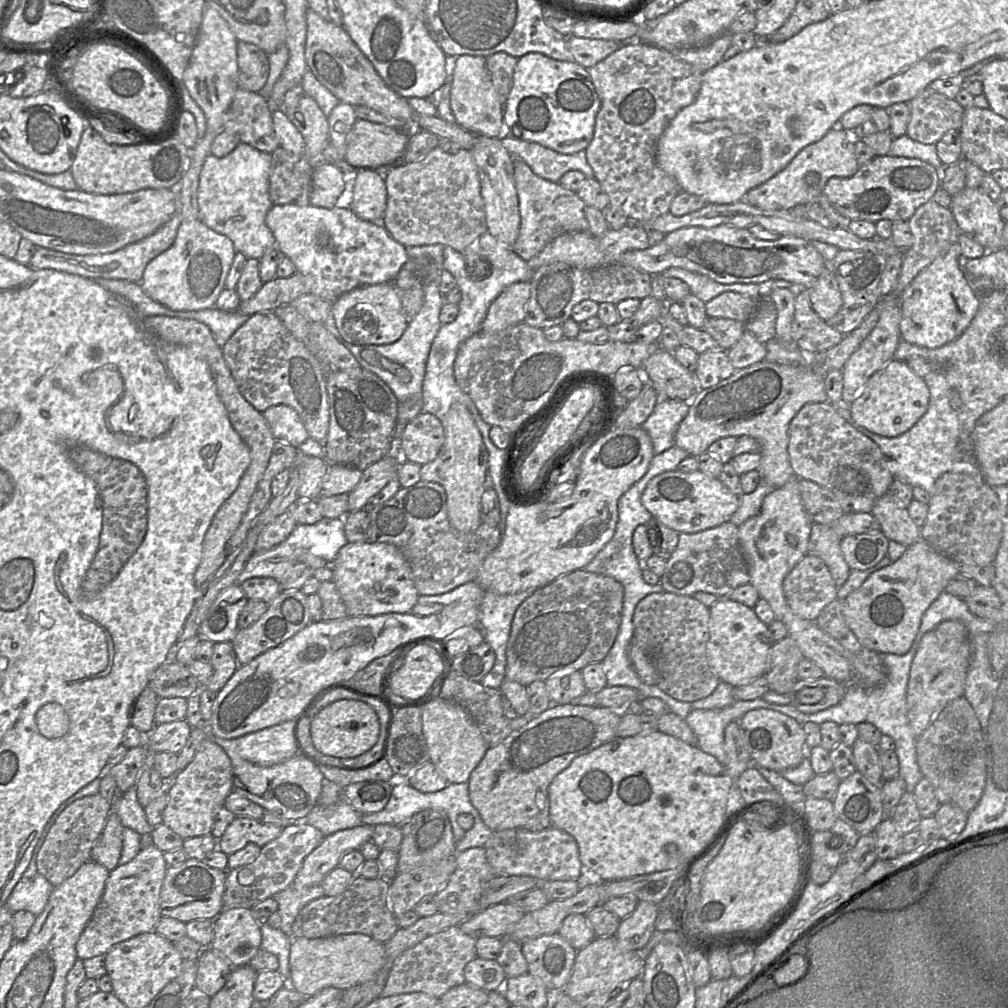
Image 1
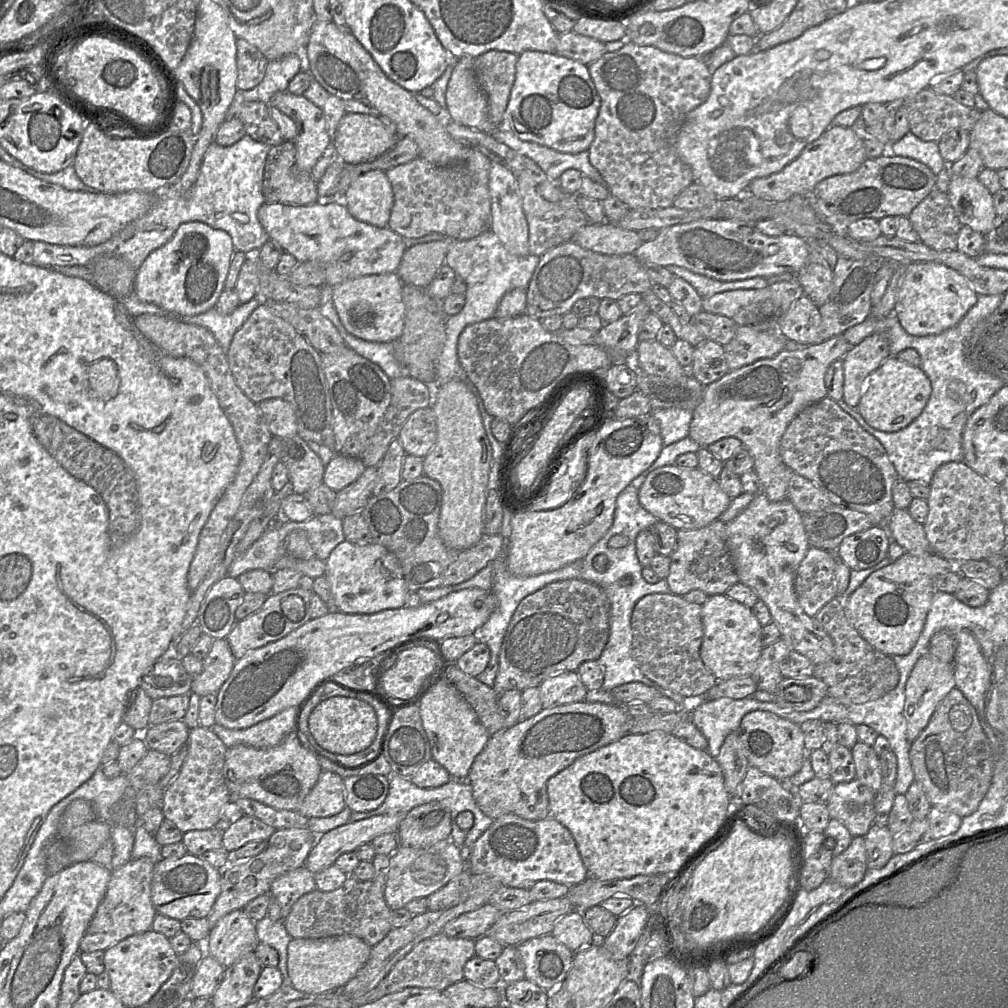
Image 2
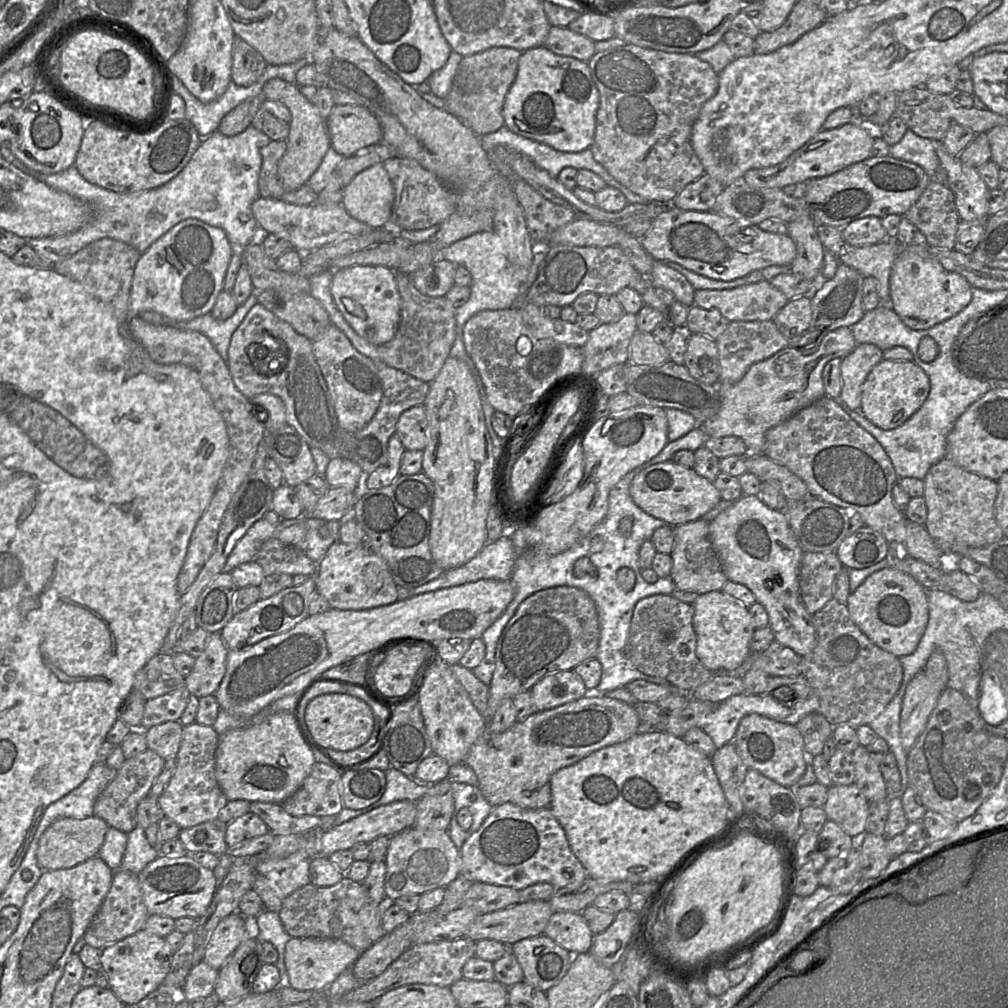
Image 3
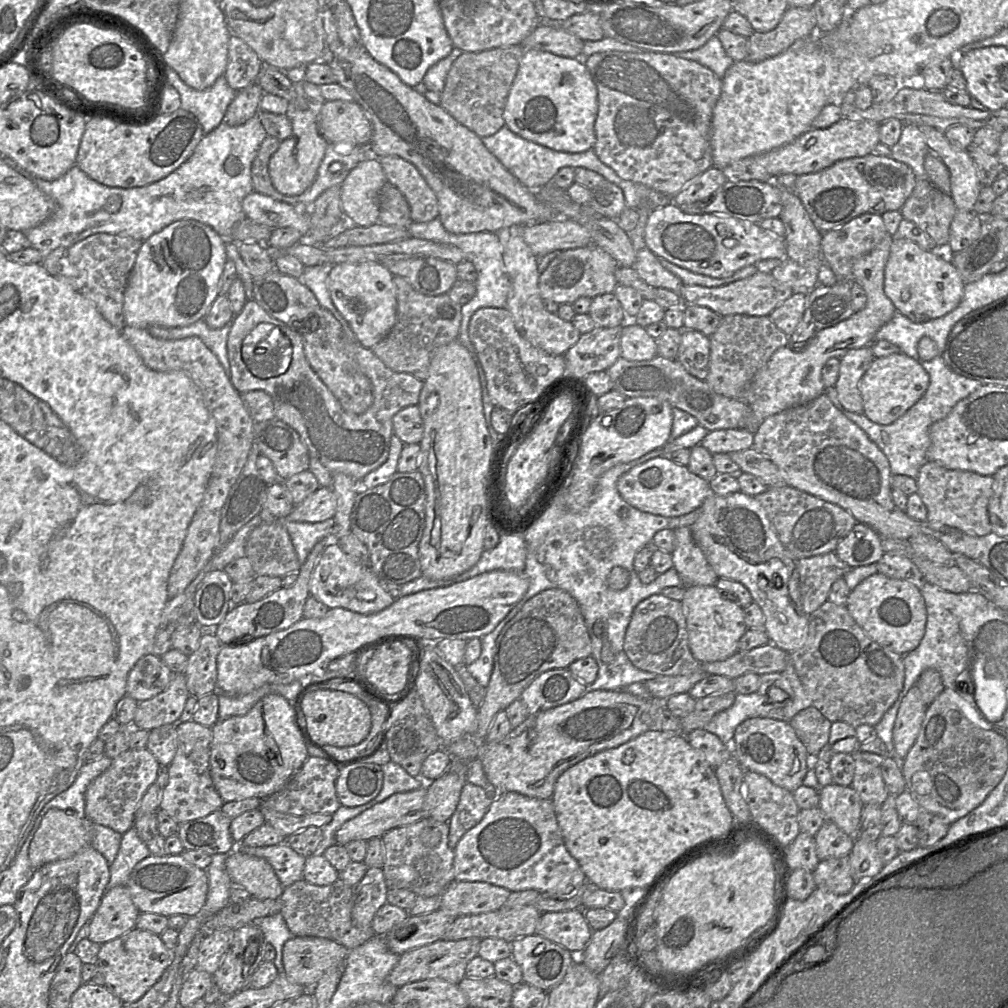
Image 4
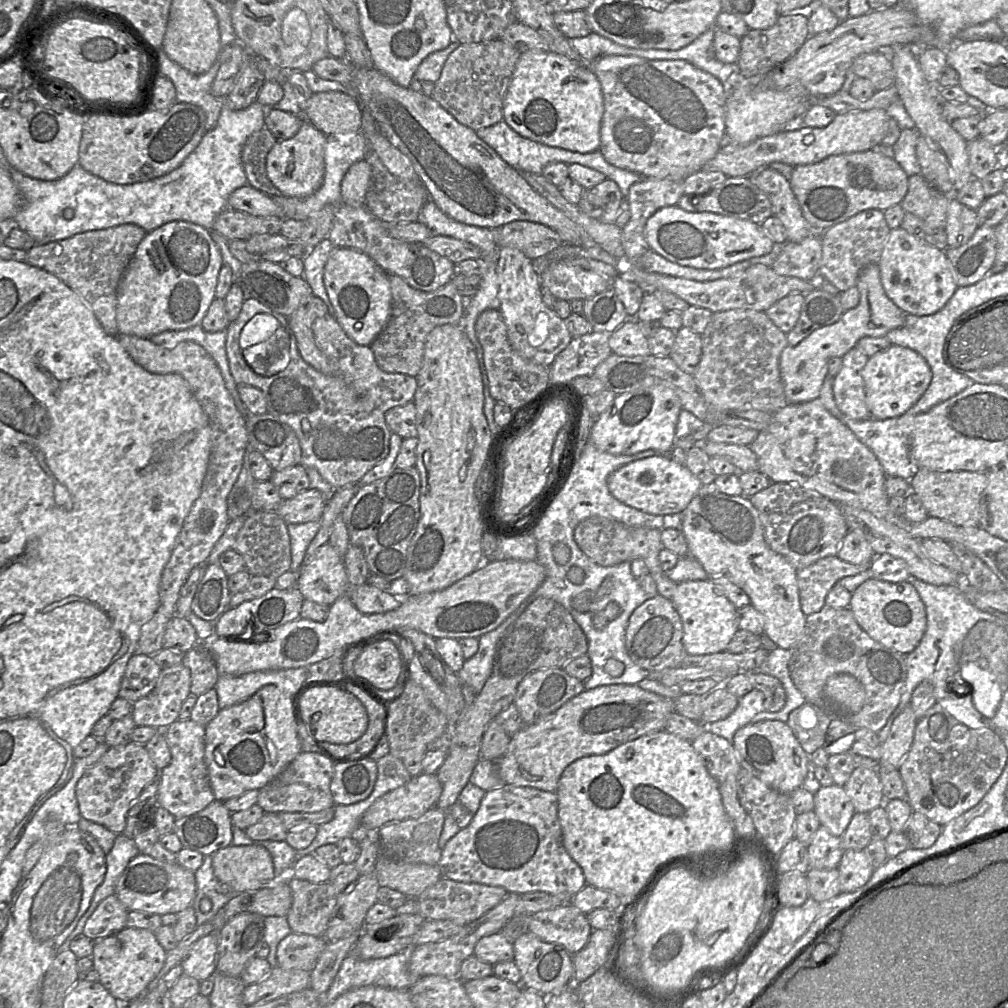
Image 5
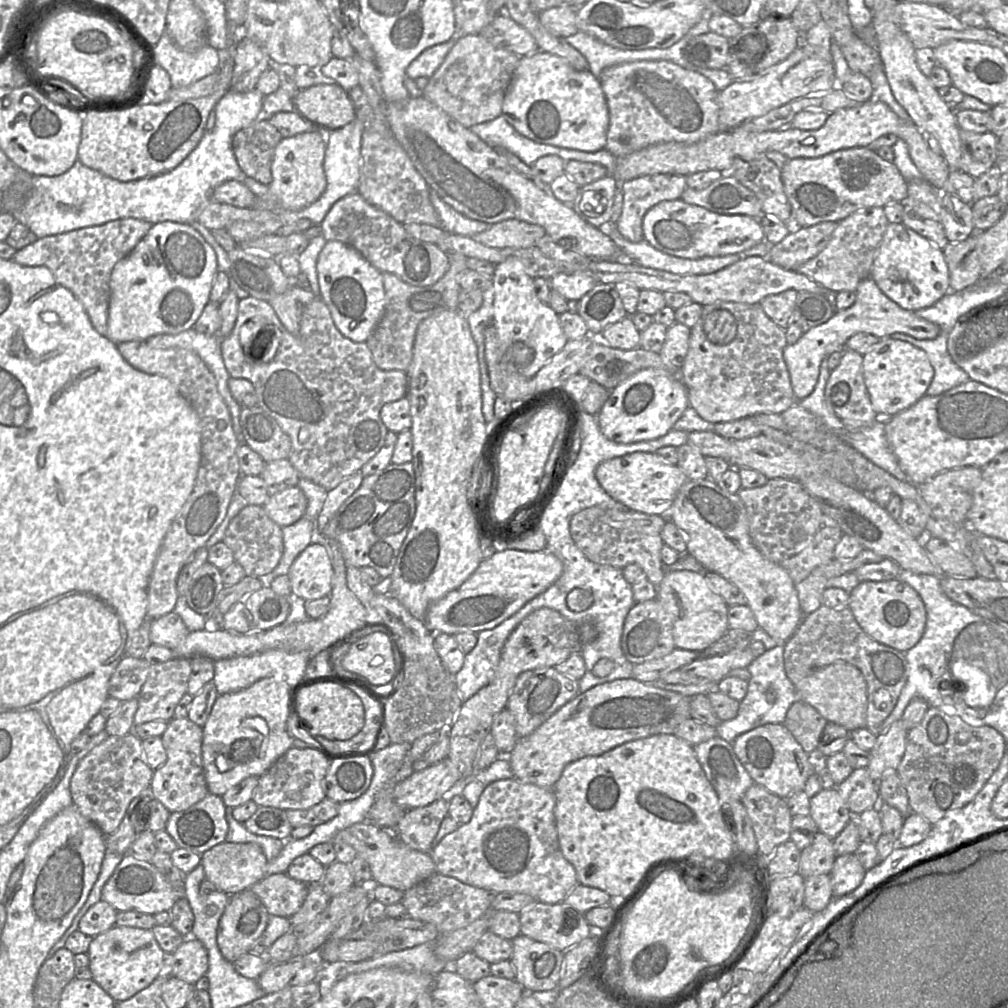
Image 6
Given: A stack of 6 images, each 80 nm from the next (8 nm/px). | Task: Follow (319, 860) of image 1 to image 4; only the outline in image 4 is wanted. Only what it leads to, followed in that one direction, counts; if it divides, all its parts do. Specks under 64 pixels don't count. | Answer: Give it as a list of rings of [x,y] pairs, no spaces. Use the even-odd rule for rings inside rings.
[[[426,785],[416,790],[401,792],[391,795],[382,802],[379,802],[354,818],[346,821],[336,832],[335,844],[345,846],[354,840],[368,841],[371,838],[381,838],[387,831],[405,826],[425,817]]]

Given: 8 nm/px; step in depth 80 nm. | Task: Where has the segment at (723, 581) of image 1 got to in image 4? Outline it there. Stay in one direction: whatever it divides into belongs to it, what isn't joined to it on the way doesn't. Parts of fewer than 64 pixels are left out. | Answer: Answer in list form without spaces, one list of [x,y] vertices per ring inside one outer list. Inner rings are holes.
[[[690,527],[676,528],[674,534],[675,548],[671,556],[683,586],[715,586],[719,578],[696,545]]]

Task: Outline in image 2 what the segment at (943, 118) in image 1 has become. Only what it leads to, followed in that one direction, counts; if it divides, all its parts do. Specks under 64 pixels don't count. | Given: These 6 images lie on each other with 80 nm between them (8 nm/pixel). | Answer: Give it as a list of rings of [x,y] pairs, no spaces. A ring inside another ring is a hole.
[[[930,88],[923,89],[903,102],[907,111],[909,129],[922,141],[939,142],[944,134],[953,129],[970,132],[980,118],[981,111],[960,104],[952,96],[936,94]]]

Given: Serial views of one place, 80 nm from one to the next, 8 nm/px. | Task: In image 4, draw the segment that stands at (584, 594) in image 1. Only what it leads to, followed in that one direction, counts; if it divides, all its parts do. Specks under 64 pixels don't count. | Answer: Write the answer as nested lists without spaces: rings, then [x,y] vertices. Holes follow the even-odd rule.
[[[559,588],[547,589],[533,596],[496,639],[493,671],[485,698],[478,708],[474,735],[486,740],[496,715],[519,699],[537,676],[548,670],[568,668],[572,662],[591,655],[592,642],[578,602]]]

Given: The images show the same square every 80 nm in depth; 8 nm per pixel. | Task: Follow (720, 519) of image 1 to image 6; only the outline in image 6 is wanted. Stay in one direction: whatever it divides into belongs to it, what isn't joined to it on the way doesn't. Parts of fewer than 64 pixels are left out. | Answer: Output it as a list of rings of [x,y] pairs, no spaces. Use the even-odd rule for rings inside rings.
[[[633,452],[624,456],[615,457],[601,462],[596,470],[595,477],[604,491],[614,500],[628,509],[649,515],[666,517],[681,486],[688,480],[677,465],[668,464],[656,453]]]

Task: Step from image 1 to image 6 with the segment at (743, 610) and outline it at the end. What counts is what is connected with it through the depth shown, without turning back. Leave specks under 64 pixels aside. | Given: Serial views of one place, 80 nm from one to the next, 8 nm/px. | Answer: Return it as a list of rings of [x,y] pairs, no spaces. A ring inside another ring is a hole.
[[[687,570],[666,572],[656,594],[656,599],[672,618],[676,648],[702,652],[729,630],[729,606],[710,589],[705,574]]]

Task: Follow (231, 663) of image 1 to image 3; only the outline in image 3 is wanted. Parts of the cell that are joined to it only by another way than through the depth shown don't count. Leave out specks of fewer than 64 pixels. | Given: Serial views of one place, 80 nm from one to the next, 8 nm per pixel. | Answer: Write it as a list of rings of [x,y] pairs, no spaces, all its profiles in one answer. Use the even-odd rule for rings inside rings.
[[[220,633],[208,634],[203,652],[185,677],[190,694],[200,698],[215,693],[225,675],[228,651]]]

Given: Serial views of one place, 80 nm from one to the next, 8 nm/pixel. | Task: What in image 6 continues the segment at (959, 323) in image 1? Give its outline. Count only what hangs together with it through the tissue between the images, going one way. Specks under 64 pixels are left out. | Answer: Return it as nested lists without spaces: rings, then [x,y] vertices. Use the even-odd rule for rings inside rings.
[[[902,223],[888,224],[870,276],[889,299],[913,312],[931,307],[950,292],[949,269],[943,251]]]

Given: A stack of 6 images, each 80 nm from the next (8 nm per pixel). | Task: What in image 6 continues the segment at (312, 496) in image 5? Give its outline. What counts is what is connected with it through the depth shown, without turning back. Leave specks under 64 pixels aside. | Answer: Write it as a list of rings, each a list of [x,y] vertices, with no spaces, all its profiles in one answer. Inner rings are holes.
[[[293,486],[271,495],[263,508],[271,520],[285,527],[304,517],[307,498],[298,486]]]

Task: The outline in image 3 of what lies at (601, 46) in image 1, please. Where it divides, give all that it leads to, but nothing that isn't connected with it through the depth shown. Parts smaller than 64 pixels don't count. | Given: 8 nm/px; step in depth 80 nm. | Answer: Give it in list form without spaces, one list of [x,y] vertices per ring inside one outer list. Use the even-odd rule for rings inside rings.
[[[551,26],[544,47],[559,56],[568,56],[588,62],[596,53],[595,42],[568,27]]]

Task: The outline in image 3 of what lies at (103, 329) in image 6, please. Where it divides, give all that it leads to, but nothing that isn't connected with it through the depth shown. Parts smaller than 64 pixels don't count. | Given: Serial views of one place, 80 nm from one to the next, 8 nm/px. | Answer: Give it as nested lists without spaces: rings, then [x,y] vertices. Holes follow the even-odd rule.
[[[102,238],[86,245],[62,262],[54,264],[53,269],[60,275],[83,285],[92,296],[111,309],[120,323],[126,324],[129,319],[132,278],[140,254],[138,250],[126,243]]]

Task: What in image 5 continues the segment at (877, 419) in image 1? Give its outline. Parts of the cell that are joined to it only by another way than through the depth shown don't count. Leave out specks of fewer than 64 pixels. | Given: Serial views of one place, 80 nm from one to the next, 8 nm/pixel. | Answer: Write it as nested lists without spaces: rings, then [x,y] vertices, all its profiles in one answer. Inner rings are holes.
[[[890,345],[869,357],[862,370],[862,378],[870,417],[886,420],[903,415],[922,397],[931,383],[932,371],[916,351]]]

